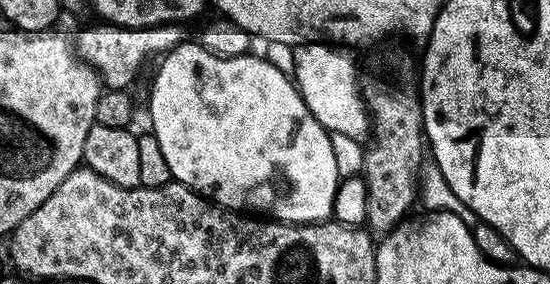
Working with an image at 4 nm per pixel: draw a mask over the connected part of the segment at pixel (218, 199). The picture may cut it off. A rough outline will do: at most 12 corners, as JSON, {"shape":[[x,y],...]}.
{"shape":[[256,53],[161,63],[151,134],[210,203],[323,223],[334,140]]}

